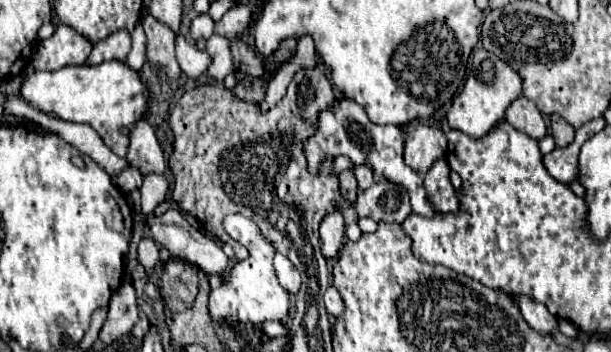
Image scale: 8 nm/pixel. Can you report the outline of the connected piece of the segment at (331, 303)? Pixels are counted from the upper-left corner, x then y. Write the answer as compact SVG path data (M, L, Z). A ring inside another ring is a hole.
M329 285L329 289L325 291L325 307L327 307L327 313L333 317L339 317L343 313L341 295L337 293L337 289L333 285Z

